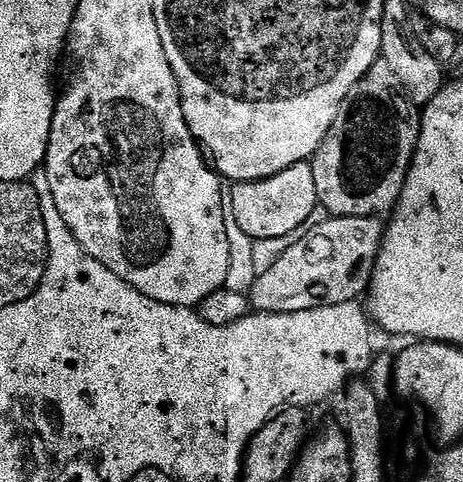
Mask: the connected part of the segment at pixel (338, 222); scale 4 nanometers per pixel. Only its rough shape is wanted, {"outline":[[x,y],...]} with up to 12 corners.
{"outline":[[375,216],[325,218],[248,285],[254,313],[368,293]]}

